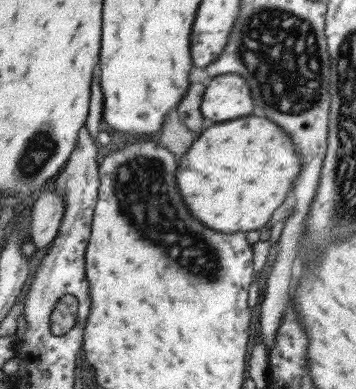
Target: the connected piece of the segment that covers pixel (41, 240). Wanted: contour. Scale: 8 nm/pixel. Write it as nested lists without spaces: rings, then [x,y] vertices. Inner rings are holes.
[[[54,191],[41,195],[31,210],[30,240],[36,251],[44,250],[46,245],[58,238],[62,221],[66,215],[66,198]]]

